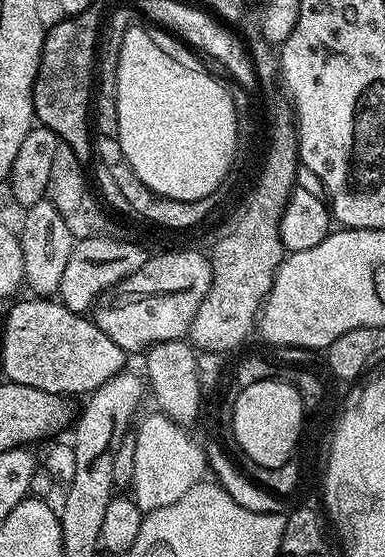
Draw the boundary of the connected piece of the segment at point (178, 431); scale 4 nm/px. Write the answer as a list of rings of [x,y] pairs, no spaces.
[[[154,413],[143,424],[137,427],[136,434],[136,461],[133,473],[133,498],[146,513],[156,511],[165,505],[173,505],[194,483],[200,482],[204,478],[204,473],[208,470],[207,458],[204,455],[204,448],[198,443],[195,444],[186,435],[184,428],[176,423],[170,415],[166,413]]]

